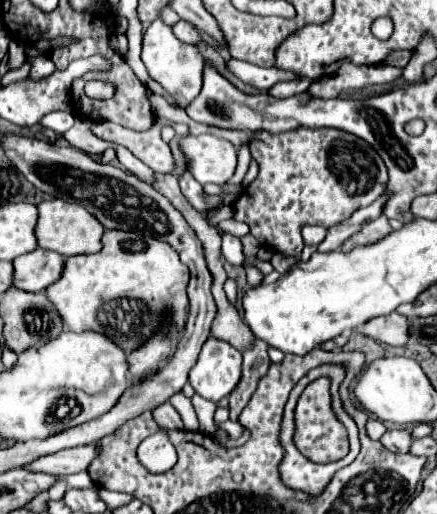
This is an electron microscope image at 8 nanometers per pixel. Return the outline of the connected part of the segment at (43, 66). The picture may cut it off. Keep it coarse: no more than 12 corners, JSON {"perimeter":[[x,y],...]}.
{"perimeter":[[27,56],[29,78],[53,74],[55,64],[47,56]]}

